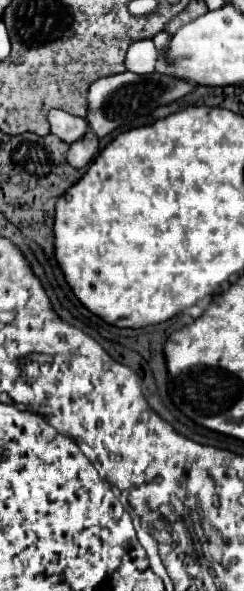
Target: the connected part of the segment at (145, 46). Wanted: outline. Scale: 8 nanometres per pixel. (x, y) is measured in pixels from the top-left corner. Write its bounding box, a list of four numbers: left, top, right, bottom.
[126,40,158,74]

